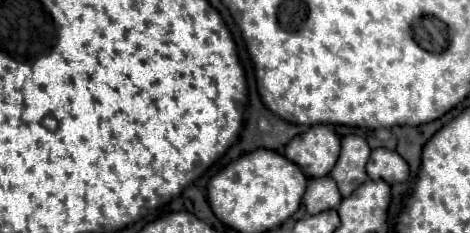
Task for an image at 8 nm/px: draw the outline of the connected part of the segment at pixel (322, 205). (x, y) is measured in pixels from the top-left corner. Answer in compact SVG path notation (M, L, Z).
M330 176L314 178L308 182L306 194L304 194L304 206L306 206L308 214L318 214L322 210L336 208L340 204L340 200L342 200L342 194Z

